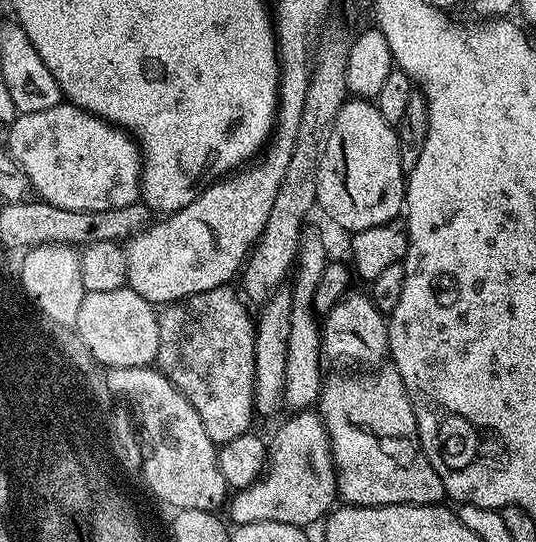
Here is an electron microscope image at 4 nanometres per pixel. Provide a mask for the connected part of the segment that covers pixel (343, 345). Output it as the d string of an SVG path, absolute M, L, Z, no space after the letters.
M350 292L324 314L321 347L326 358L345 367L360 367L369 371L380 366L389 357L389 327L386 314L377 308L372 296Z

